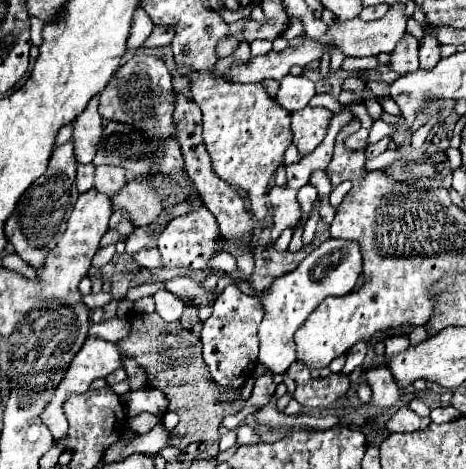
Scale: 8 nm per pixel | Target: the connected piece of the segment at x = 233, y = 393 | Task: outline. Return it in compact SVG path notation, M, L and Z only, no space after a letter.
M156 312L150 316L134 314L130 316L132 332L120 340L116 346L130 354L148 374L148 386L158 388L168 398L168 412L176 412L180 422L174 430L178 430L178 442L174 440L174 448L184 450L192 442L214 444L220 434L220 424L224 416L240 412L244 408L244 400L240 390L236 388L222 388L214 384L206 362L202 360L202 342L200 336L192 334L190 330L182 328L180 322L166 322Z

